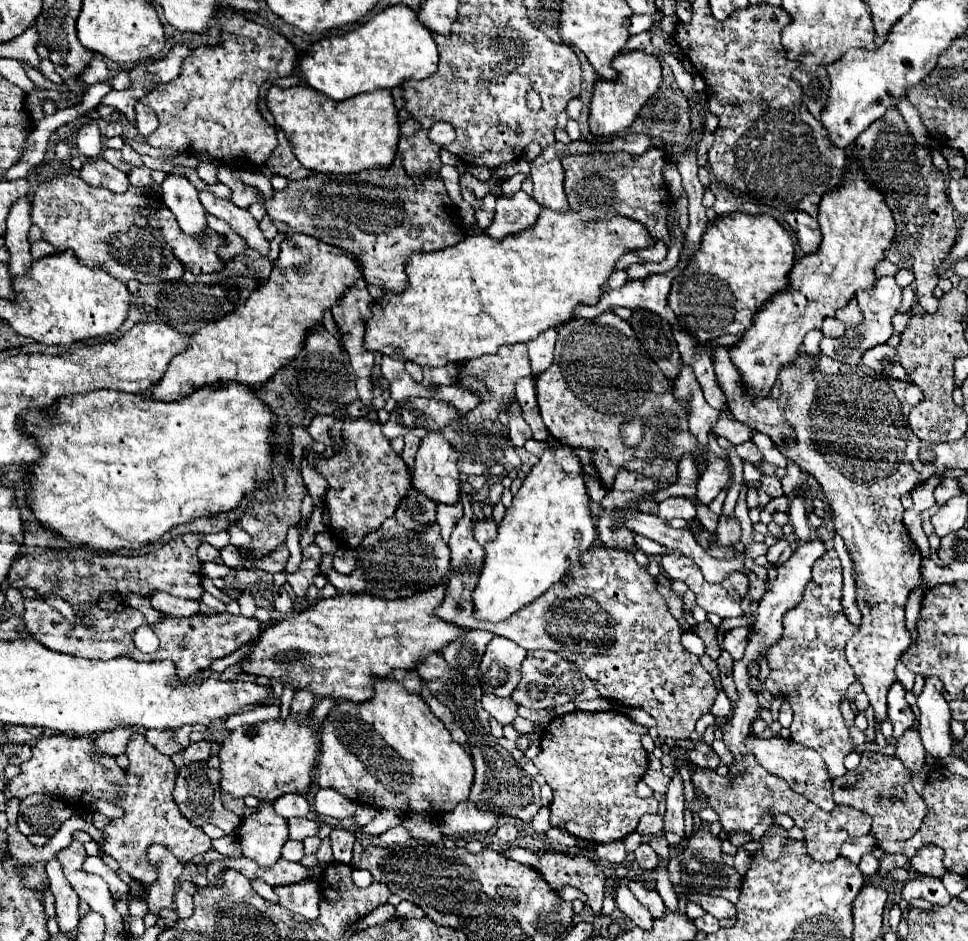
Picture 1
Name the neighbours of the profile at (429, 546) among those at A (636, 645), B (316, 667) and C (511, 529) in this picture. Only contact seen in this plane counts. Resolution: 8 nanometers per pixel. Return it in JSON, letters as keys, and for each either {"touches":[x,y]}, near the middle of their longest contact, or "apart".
{"A":{"touches":[450,559]},"B":{"touches":[392,598]},"C":"apart"}

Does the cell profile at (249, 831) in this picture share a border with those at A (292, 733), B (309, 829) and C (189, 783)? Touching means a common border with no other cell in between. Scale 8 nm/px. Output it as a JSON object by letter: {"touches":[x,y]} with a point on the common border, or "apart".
{"A":{"touches":[267,800]},"B":{"touches":[288,828]},"C":{"touches":[239,826]}}

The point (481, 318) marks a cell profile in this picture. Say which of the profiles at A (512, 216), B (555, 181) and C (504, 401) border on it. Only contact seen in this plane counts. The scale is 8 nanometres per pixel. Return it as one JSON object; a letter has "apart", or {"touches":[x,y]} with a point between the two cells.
{"A":{"touches":[515,232]},"B":{"touches":[555,210]},"C":{"touches":[492,353]}}

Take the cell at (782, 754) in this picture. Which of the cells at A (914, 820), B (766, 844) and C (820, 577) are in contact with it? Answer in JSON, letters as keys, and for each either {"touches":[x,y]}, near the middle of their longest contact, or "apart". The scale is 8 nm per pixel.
{"A":{"touches":[832,792]},"B":"apart","C":{"touches":[816,754]}}

